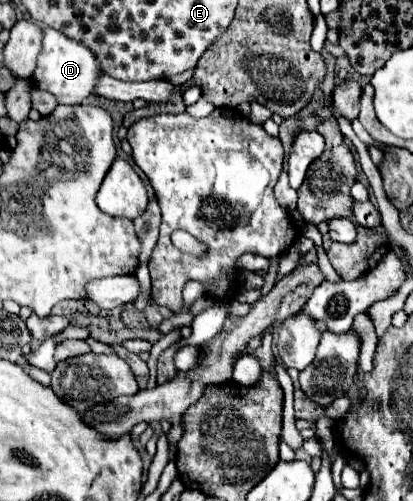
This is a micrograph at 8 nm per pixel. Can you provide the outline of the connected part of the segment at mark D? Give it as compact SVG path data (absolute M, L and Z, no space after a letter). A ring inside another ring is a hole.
M46 27L42 33L44 33L42 49L40 49L40 55L38 55L36 71L32 75L34 85L48 91L48 93L52 93L52 95L56 95L58 103L62 103L62 105L82 103L86 97L92 95L98 73L102 73L96 57L82 43L70 41L66 35L58 33L52 27Z

